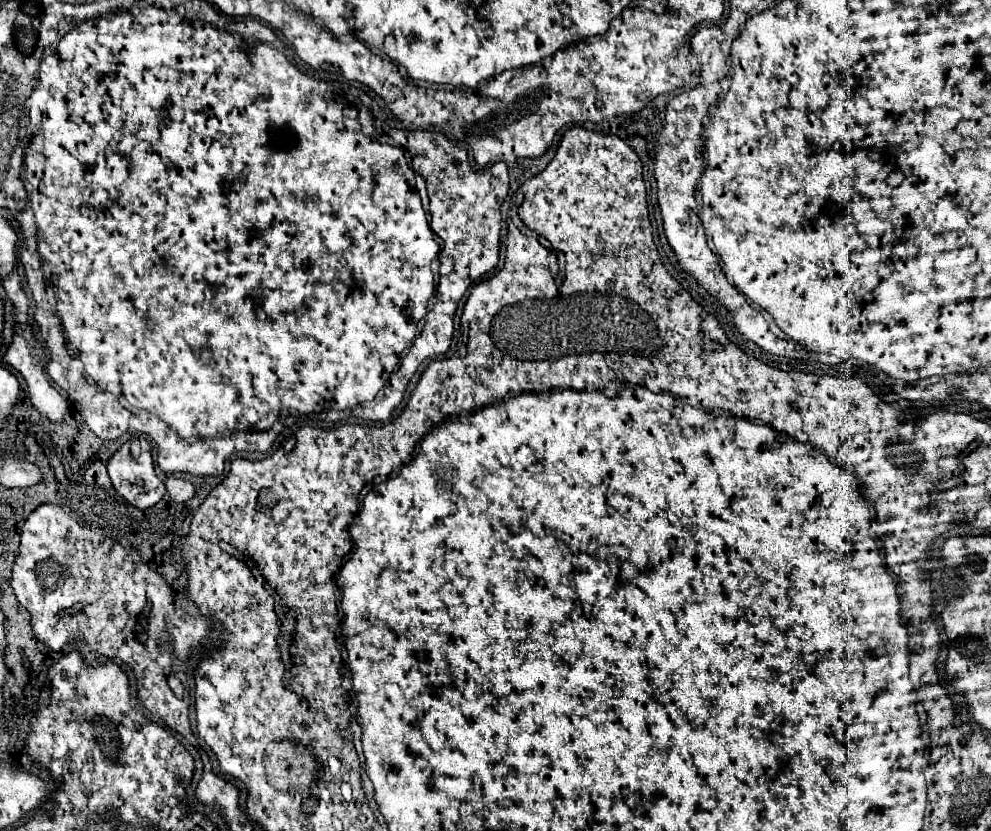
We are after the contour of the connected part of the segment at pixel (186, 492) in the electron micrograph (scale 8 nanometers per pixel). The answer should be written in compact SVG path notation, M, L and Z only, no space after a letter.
M169 476L169 478L163 480L163 484L165 484L167 494L169 494L169 498L171 498L173 502L187 502L187 500L195 494L193 484L191 484L189 480L183 480L183 478L173 478L173 476Z

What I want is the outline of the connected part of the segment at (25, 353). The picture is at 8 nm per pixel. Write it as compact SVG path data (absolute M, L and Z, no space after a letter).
M17 318L15 336L13 336L13 342L9 344L9 348L7 348L5 356L3 356L3 362L5 362L7 366L15 368L15 370L25 378L27 388L29 388L29 398L31 398L31 404L35 406L35 410L37 410L41 416L49 418L51 422L61 424L63 418L65 418L65 414L69 412L69 402L51 386L49 376L47 376L47 372L45 372L47 354L45 354L45 356L43 356L43 354L45 354L45 350L43 350L41 344L35 340L33 330L31 330L27 318Z

